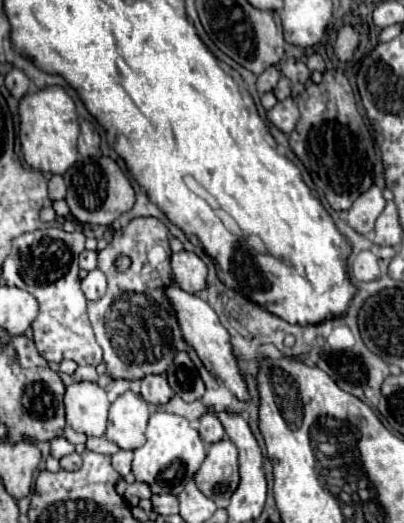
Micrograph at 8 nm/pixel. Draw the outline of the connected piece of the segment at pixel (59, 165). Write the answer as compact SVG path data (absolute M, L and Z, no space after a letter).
M49 85L35 93L27 93L19 101L19 117L21 117L21 149L25 161L43 173L65 173L77 159L77 137L79 137L79 121L73 99L59 85Z

